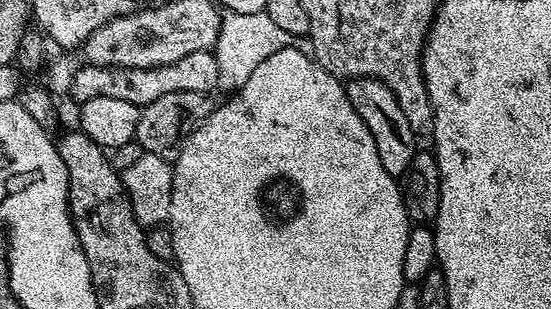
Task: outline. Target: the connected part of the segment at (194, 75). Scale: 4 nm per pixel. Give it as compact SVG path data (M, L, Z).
M198 51L189 53L189 57L181 57L181 61L173 61L164 67L92 67L83 65L76 70L75 80L71 85L70 94L76 95L76 100L92 99L93 97L121 97L121 101L136 103L141 108L146 103L157 101L157 97L165 97L165 93L177 93L178 91L202 91L210 92L219 82L217 73L217 61L211 51Z

